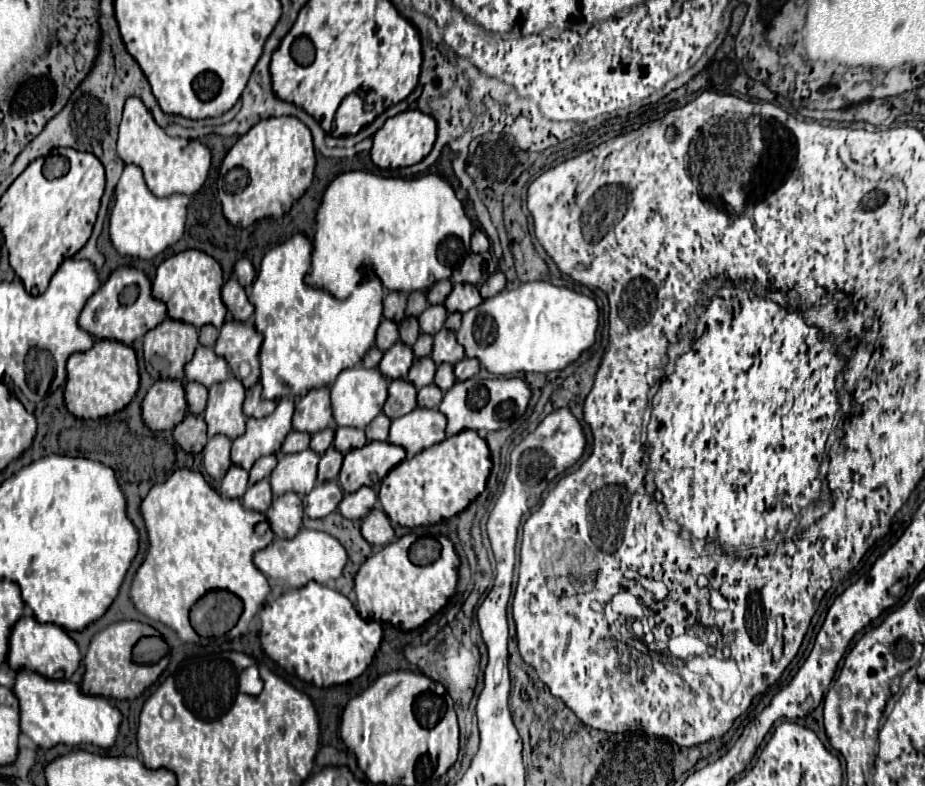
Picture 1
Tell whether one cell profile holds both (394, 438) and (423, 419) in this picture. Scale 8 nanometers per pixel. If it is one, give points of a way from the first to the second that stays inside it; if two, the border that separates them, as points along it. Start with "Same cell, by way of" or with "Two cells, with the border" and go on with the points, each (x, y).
Same cell, by way of (407, 423)

